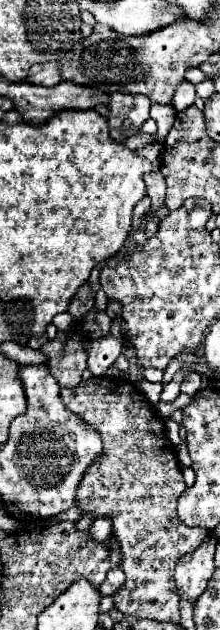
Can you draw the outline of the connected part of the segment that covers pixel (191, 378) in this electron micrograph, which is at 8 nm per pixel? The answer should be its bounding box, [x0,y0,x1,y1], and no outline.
[182,372,202,396]

